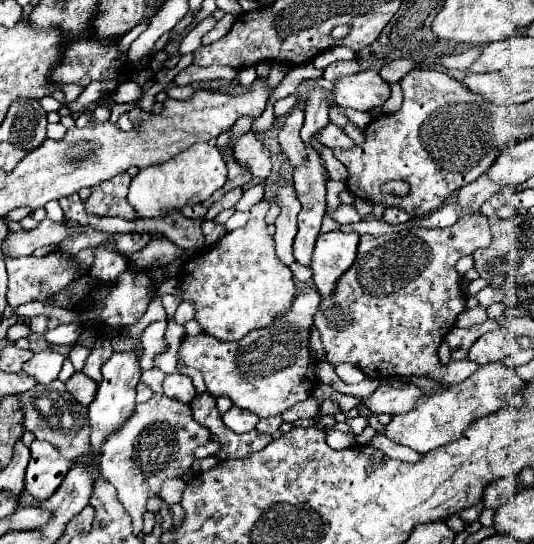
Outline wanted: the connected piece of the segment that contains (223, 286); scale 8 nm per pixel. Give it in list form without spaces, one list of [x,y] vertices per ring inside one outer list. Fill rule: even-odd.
[[[268,201],[256,203],[244,227],[226,233],[218,243],[206,249],[198,249],[180,269],[180,273],[184,273],[180,297],[194,303],[196,321],[202,331],[220,341],[236,341],[252,329],[272,325],[292,307],[296,297],[292,273],[276,257],[274,239],[264,221],[268,207]]]

